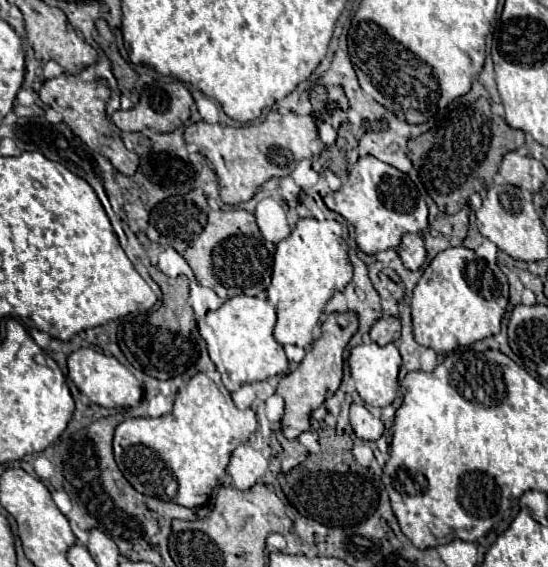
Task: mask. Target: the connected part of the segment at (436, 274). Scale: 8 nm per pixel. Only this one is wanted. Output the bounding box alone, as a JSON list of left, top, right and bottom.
[412,246,508,354]

